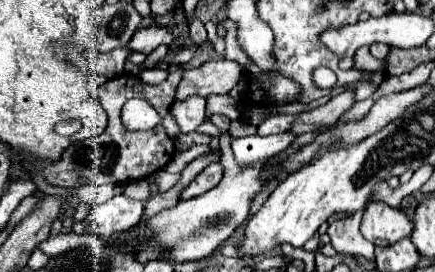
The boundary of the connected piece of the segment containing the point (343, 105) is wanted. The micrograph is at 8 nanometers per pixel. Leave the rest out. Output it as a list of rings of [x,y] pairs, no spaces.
[[[345,90],[337,96],[333,96],[327,104],[319,106],[319,108],[313,108],[313,110],[307,110],[307,112],[299,112],[299,116],[295,116],[291,128],[287,132],[291,134],[305,134],[305,132],[313,132],[317,128],[323,128],[323,126],[329,126],[333,122],[339,120],[339,116],[343,112],[347,112],[351,106],[353,106],[353,90]]]

